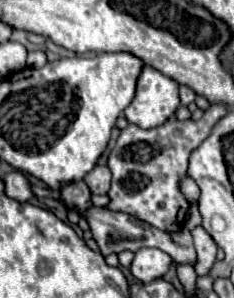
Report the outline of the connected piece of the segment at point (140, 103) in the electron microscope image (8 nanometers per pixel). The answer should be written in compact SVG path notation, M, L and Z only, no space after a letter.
M145 65L139 81L137 95L125 109L129 123L141 129L155 129L169 121L179 107L179 83L161 71Z

